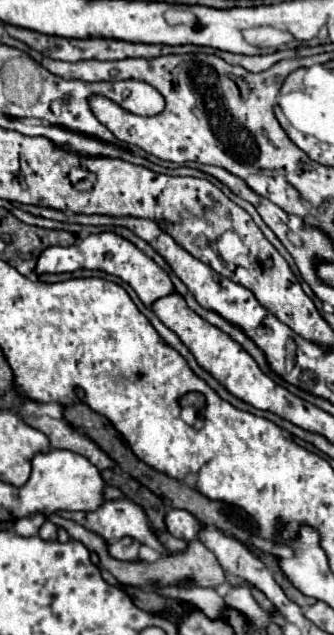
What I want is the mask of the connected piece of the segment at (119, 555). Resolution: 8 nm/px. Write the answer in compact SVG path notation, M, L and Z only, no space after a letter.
M124 537L116 543L110 543L108 545L108 551L114 559L120 559L120 561L140 561L138 559L138 551L140 551L140 543L136 539L130 539L130 537Z

